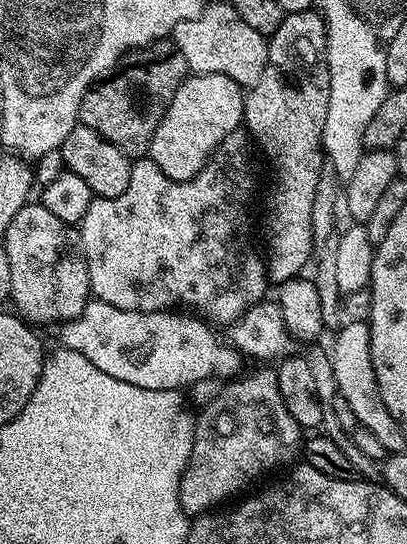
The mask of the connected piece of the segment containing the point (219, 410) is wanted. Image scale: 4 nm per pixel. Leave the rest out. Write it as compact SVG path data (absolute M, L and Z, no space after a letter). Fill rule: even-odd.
M268 366L261 368L261 372L229 379L222 394L199 409L194 446L180 483L180 505L189 517L219 509L228 502L223 500L239 497L239 492L259 476L283 464L291 465L301 455L301 426L290 418L290 410L282 402L275 371Z

